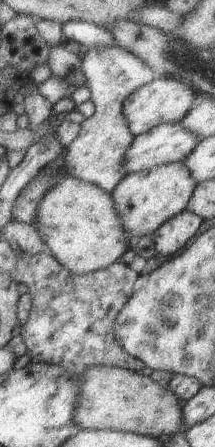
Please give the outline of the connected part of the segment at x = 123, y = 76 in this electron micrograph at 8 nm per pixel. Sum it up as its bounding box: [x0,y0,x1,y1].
[64,46,154,194]

